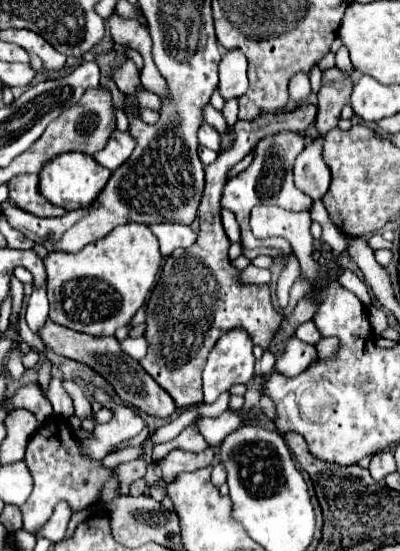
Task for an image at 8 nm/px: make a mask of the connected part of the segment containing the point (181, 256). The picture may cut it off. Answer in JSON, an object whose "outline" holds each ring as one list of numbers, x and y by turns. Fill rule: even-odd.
{"outline":[[306,105,306,107,300,107,300,109,290,111,290,113,260,115,256,121,238,121,234,125,234,131,236,131,234,147,228,149,228,151,222,151,212,165,204,167,206,185,204,185,204,195,202,195,202,201,200,201,200,207,198,207,198,219,200,219,198,241,190,249,176,249,174,253,170,253,170,257,166,257,160,279,158,279,158,285,154,287,154,291,150,295,150,301,146,305,146,331,144,331,144,337,148,341,148,353,146,353,144,359,138,361,144,367,144,371,164,391,168,391,168,395,174,399,178,409,200,405,204,401,200,375,202,375,208,353,212,351,212,347,216,345,216,341,220,339,220,335,224,331,234,329,234,327,244,327,252,335,254,345,260,345,262,349,266,349,270,345,272,333,278,329,278,325,282,321,282,313,274,311,274,307,272,307,268,285,246,285,246,283,242,283,240,281,240,269,236,269,228,261,230,241,228,241,228,237,226,237,226,233,222,229,222,223,220,223,220,209,222,209,220,207,220,195,222,195,222,189,224,189,224,185,228,181,228,171,238,161,242,161,254,149,254,145,258,145,258,141,262,141,262,137,280,133,280,131,304,133,314,123,314,119,316,119,316,107]]}

